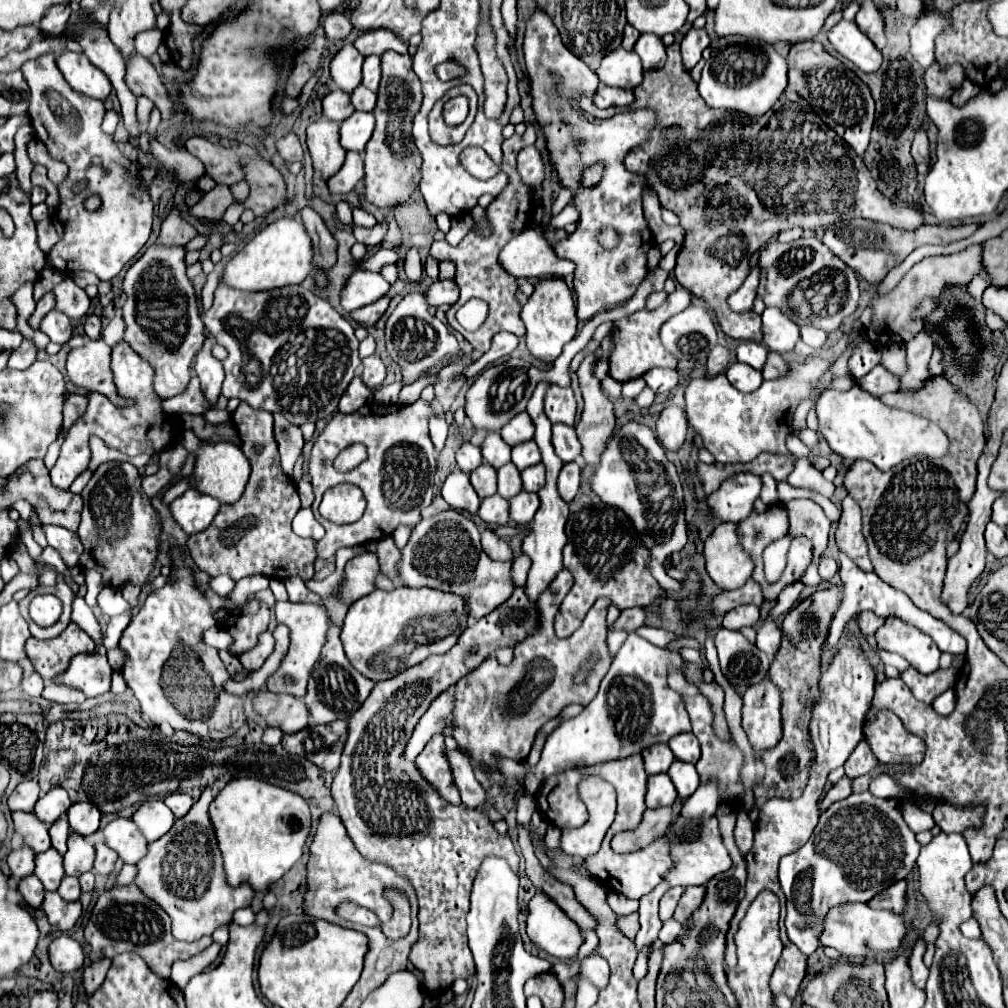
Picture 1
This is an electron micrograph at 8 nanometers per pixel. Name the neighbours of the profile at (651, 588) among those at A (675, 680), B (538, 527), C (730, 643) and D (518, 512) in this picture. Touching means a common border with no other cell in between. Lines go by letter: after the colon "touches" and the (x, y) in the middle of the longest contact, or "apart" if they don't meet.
A: apart
B: touches (565, 543)
C: apart
D: apart

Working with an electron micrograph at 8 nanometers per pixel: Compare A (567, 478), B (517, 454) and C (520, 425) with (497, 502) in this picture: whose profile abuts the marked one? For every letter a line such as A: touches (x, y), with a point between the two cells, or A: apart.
A: apart
B: apart
C: apart

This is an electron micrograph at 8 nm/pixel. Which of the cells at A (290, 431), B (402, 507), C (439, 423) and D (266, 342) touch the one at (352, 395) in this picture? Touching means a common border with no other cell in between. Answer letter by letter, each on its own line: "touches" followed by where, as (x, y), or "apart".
A: apart
B: touches (356, 410)
C: apart
D: touches (344, 391)

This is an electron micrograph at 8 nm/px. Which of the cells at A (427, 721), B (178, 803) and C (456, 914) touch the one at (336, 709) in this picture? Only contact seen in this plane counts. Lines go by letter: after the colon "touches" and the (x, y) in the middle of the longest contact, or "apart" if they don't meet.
A: apart
B: apart
C: touches (363, 703)

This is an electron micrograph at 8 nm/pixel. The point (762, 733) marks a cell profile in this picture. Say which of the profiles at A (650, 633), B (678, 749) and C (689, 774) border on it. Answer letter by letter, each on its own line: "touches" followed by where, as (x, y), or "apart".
A: apart
B: apart
C: apart

